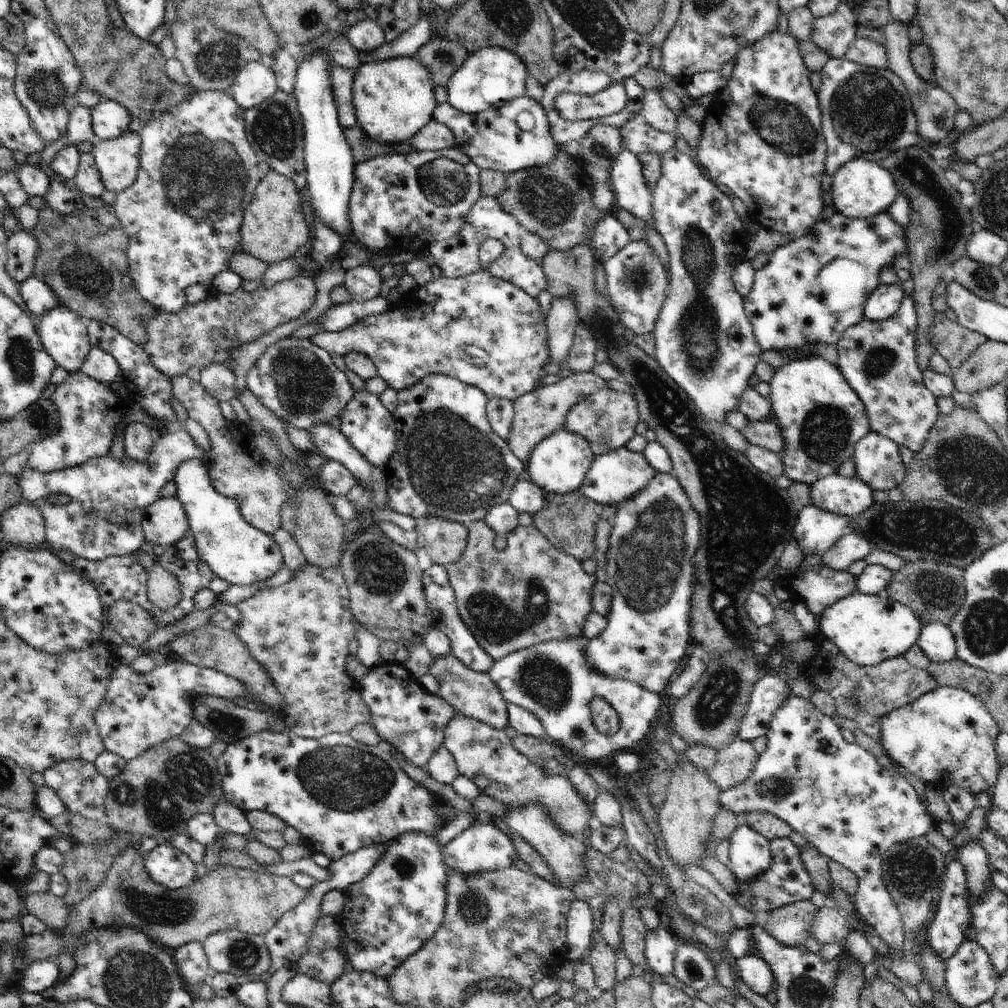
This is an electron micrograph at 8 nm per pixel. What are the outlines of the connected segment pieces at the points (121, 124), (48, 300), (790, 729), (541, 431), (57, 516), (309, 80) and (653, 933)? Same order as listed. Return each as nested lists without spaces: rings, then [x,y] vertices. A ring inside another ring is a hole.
[[[104,100],[91,108],[92,128],[100,139],[113,139],[128,131],[129,110],[116,101]]]
[[[34,276],[20,285],[20,292],[30,312],[38,318],[61,306],[54,289]]]
[[[790,694],[774,713],[766,734],[767,747],[755,764],[755,771],[744,782],[727,788],[719,794],[719,805],[741,818],[754,811],[766,811],[787,822],[793,830],[800,832],[817,851],[842,866],[850,869],[859,878],[859,887],[851,898],[858,916],[866,925],[872,926],[888,946],[886,956],[891,961],[902,959],[905,930],[901,912],[883,879],[882,857],[898,842],[922,837],[936,829],[952,842],[958,830],[948,823],[933,820],[927,806],[916,795],[914,786],[904,776],[888,771],[872,755],[856,743],[848,743],[840,733],[834,719],[822,714],[810,699]]]
[[[582,371],[560,378],[559,382],[553,385],[546,385],[523,394],[513,402],[514,418],[508,438],[505,440],[510,450],[526,464],[536,446],[562,428],[566,415],[572,406],[602,389],[610,389],[606,379],[599,377],[595,372]]]
[[[174,427],[170,433],[162,434],[153,444],[152,452],[147,461],[129,459],[125,454],[120,460],[115,460],[108,454],[103,457],[91,458],[63,471],[41,473],[32,468],[25,468],[19,474],[19,483],[23,498],[36,505],[45,518],[46,545],[54,550],[68,550],[78,557],[89,561],[103,561],[108,557],[123,557],[125,554],[138,554],[140,546],[145,542],[144,531],[141,527],[146,507],[160,498],[160,490],[170,480],[173,480],[178,465],[186,459],[202,459],[206,455],[204,449],[196,445],[194,438],[181,427]],[[52,494],[68,494],[72,500],[66,506],[54,506],[48,498]]]
[[[320,53],[312,55],[312,58],[309,58],[307,61],[302,61],[301,63],[298,63],[299,67],[297,70],[297,75],[295,78],[295,89],[293,90],[293,93],[296,95],[297,98],[297,107],[300,111],[301,117],[303,118],[303,125],[305,126],[305,163],[307,168],[307,186],[309,193],[311,194],[312,199],[312,208],[314,210],[314,217],[321,218],[328,226],[331,226],[336,232],[339,232],[343,236],[343,241],[346,242],[345,236],[351,232],[351,224],[350,219],[348,216],[348,203],[350,195],[352,194],[352,187],[354,182],[354,171],[355,166],[357,165],[355,160],[353,159],[352,149],[350,148],[350,145],[348,144],[345,134],[344,134],[344,127],[341,125],[341,122],[338,118],[338,111],[335,107],[334,97],[332,96],[331,91],[331,82],[330,82],[330,73],[331,73],[331,66],[332,64],[329,63]]]
[[[656,927],[649,929],[645,936],[644,954],[648,959],[649,966],[657,973],[654,976],[661,980],[660,975],[668,975],[674,970],[674,957],[677,951],[679,938],[674,932]]]

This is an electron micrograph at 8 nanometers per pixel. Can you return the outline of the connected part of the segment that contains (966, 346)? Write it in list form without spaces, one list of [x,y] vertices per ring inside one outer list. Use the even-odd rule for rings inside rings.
[[[936,313],[930,325],[929,343],[949,362],[953,371],[987,339],[987,336],[963,327],[945,313]]]

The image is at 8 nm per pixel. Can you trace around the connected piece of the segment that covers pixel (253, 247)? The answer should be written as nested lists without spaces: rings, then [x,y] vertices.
[[[274,169],[262,176],[242,223],[241,243],[244,252],[272,265],[290,259],[300,246],[304,246],[311,231],[306,224],[300,199],[299,188],[291,178]]]

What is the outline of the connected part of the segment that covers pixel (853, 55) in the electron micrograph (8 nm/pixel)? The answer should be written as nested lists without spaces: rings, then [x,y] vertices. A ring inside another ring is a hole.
[[[856,37],[843,56],[846,60],[875,69],[888,69],[889,58],[884,45],[866,37]]]

